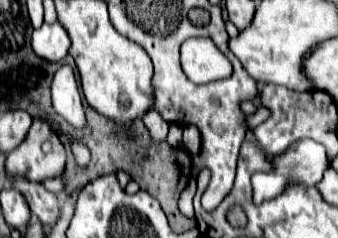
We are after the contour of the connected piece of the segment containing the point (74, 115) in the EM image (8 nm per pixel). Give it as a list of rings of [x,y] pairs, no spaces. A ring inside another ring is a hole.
[[[63,65],[55,73],[53,83],[51,83],[51,99],[53,99],[53,109],[61,117],[65,117],[73,127],[79,129],[79,127],[87,125],[77,79],[75,79],[75,73],[69,65]]]

